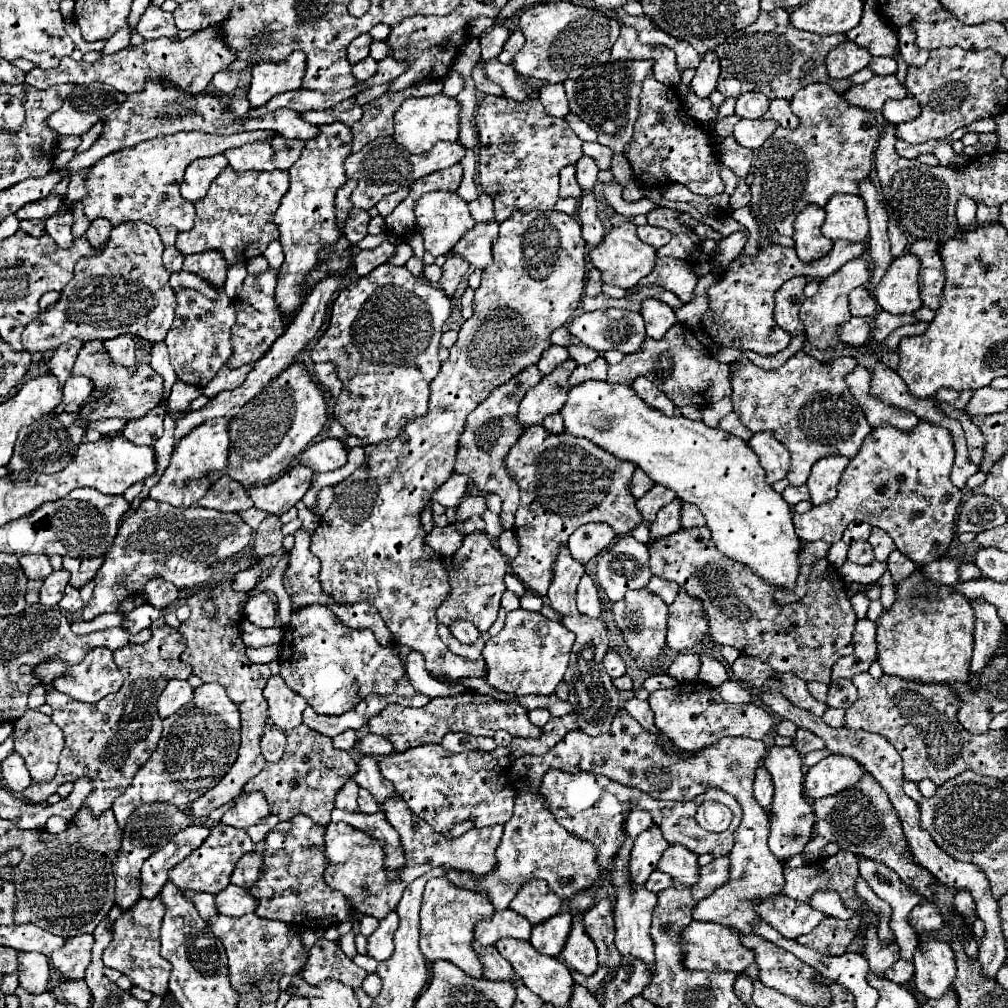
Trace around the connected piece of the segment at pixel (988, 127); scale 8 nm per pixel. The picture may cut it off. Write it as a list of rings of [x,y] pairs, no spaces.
[[[987,117],[987,119],[979,119],[979,121],[975,121],[975,123],[971,123],[967,129],[969,131],[973,131],[973,133],[993,133],[995,131],[995,121],[991,119],[991,117]]]

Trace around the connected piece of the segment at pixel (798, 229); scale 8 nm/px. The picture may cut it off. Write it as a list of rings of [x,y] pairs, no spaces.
[[[807,205],[795,219],[793,227],[793,241],[795,241],[795,251],[801,261],[809,263],[815,261],[823,255],[827,255],[833,247],[833,241],[823,237],[821,225],[825,221],[825,211],[819,205]]]

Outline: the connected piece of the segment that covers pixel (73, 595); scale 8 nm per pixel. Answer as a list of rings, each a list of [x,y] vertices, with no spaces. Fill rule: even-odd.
[[[69,585],[69,587],[65,589],[63,599],[59,601],[59,607],[61,607],[63,611],[69,611],[69,613],[79,611],[79,609],[83,607],[83,601],[81,601],[81,595],[79,595],[79,589],[75,589],[75,587]]]

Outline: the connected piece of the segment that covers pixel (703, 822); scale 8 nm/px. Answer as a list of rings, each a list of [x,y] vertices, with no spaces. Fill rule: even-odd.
[[[705,801],[705,803],[699,807],[695,819],[699,821],[699,825],[701,825],[703,829],[721,833],[721,831],[725,831],[725,829],[729,827],[729,823],[731,823],[731,811],[729,811],[725,805],[721,805],[721,803]]]

